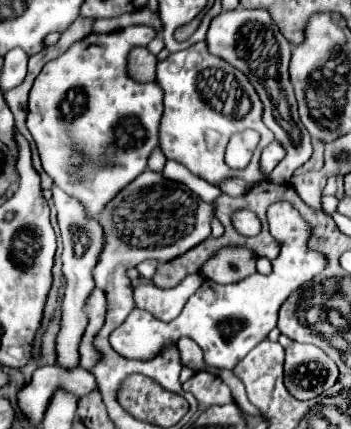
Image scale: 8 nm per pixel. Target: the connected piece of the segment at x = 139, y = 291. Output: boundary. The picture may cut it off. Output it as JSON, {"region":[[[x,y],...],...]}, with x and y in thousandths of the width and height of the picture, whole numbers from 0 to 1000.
{"region":[[[544,639],[516,662],[481,676],[459,676],[425,657],[407,657],[379,671],[385,709],[390,718],[430,727],[459,751],[487,751],[516,732],[533,695],[544,695],[544,685],[556,685],[556,676],[573,662],[578,662],[573,639]]]}

